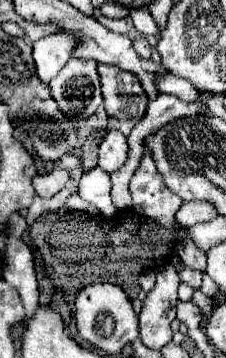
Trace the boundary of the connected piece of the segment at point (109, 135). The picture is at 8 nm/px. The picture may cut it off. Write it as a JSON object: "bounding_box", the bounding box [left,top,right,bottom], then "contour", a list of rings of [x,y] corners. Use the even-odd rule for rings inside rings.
{"bounding_box":[98,130,128,172],"contour":[[[108,130],[102,144],[100,144],[98,166],[106,172],[120,170],[120,166],[124,166],[124,158],[128,158],[126,136],[116,130]]]}

